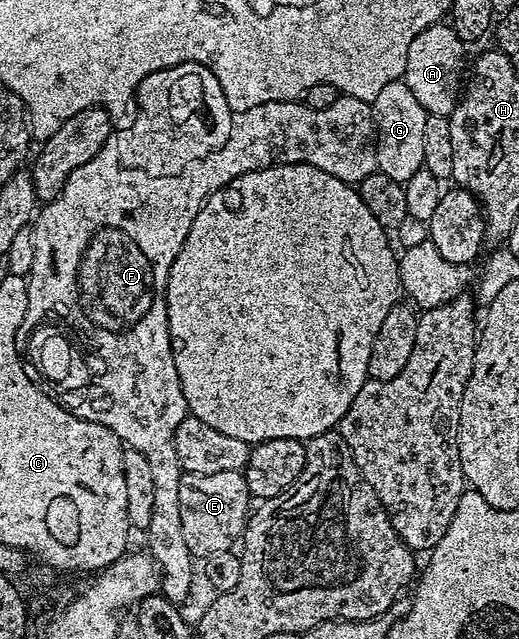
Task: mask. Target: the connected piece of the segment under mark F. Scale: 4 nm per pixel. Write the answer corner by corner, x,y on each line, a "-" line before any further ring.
174,64
169,66
165,70
157,70
153,74
149,74
141,83
139,84
138,90
135,92
135,102
137,105
137,111
135,113
135,121
133,126
128,128
121,128
115,131
112,131
111,137
107,140
107,147
101,149
97,154
97,158
93,158
89,162
85,162
85,166
77,166
77,170
73,170
73,174
69,174
69,178
65,182
65,190
61,190
61,194
57,194
57,198
50,202
44,203
42,207
38,209
37,215
33,220
33,266
31,267
30,276
26,277
27,282
27,298
28,301
35,302
39,300
37,308
39,312
44,312
44,310
55,310
53,316
67,316
67,320
73,320
69,322
69,330
67,332
87,332
87,334
70,334
71,336
87,336
87,340
91,340
89,344
95,344
95,348
99,352
95,352
93,356
96,358
95,362
95,371
99,373
99,381
96,381
96,384
99,388
95,388
95,392
58,392
55,395
55,399
59,401
63,407
69,409
74,416
80,416
85,418
89,422
97,422
101,426
105,426
109,430
113,430
117,435
119,435
120,440
123,441
124,445
133,450
137,450
141,454
145,454
146,460
149,462
149,466
153,473
153,518
149,521
149,526
145,529
145,536
147,536
146,547
149,549
149,554
154,557
159,563
159,572
163,575
163,582
161,585
162,595
166,596
167,599
174,602
174,604
182,605
184,603
183,599
191,592
191,583
195,580
195,568
191,563
193,563
193,557
189,546
185,543
185,530
181,526
181,478
185,475
181,462
177,458
177,446
175,445
175,435
177,434
177,426
181,426
181,422
186,416
188,416
187,403
185,402
185,394
183,393
183,387
181,386
181,378
177,374
177,366
173,362
173,350
171,349
171,335
169,334
169,318
167,317
167,283
169,282
169,270
173,266
173,258
177,258
177,254
181,250
181,246
185,242
185,238
189,234
189,226
193,226
194,218
197,218
197,214
200,213
201,206
204,205
204,202
207,200
208,196
213,195
218,188
224,188
226,184
233,178
237,178
241,174
249,174
250,172
258,172
261,168
272,168
278,164
308,164
313,166
317,170
325,170
325,174
333,174
333,178
341,178
341,182
350,184
352,186
358,185
359,181
363,180
369,174
373,174
377,170
377,150
375,149
375,114
372,108
372,105
366,100
361,98
353,98
352,96
345,96
340,94
337,98
337,102
333,102
333,106
325,106
325,110
316,110
315,108
310,108
306,102
296,102
293,100
282,100
281,102
265,102
261,106
253,106
249,110
244,112
234,112
229,106
229,102
225,102
225,90
221,90
221,82
216,78
213,73
207,69
204,64

